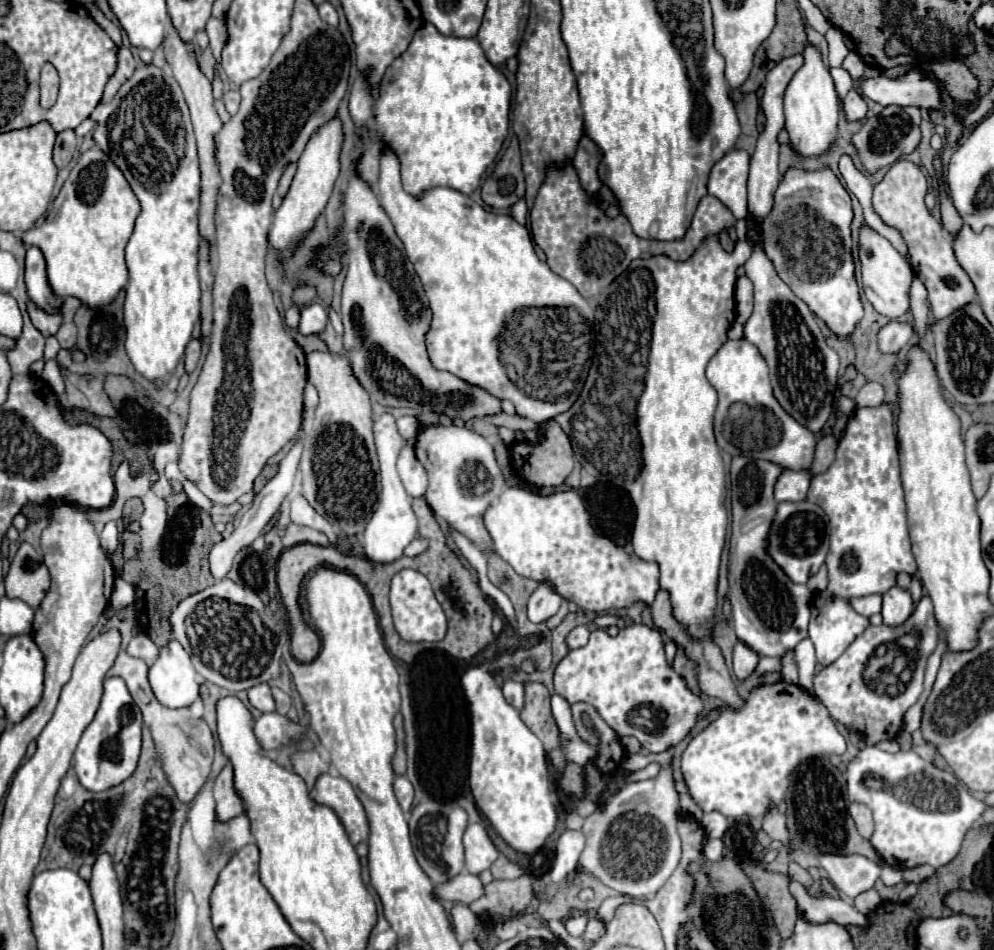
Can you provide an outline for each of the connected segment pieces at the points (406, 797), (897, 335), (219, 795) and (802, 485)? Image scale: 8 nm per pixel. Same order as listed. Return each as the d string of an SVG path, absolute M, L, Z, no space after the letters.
M397 777L393 787L395 787L395 797L397 797L401 809L403 809L405 813L409 813L411 807L413 807L413 797L415 797L415 791L413 791L411 781L409 781L407 777Z
M891 321L879 329L877 347L881 353L893 355L893 353L899 353L909 343L911 337L913 337L913 329L907 323Z
M229 763L223 767L223 771L215 779L213 797L215 797L215 809L217 809L219 821L227 823L243 813L243 801L241 797L237 797L233 789L233 769Z
M783 471L775 485L777 503L783 501L805 501L809 491L809 473L807 471Z

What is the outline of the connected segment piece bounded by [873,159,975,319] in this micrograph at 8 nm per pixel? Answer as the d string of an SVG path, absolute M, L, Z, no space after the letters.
M895 161L895 165L885 173L885 177L873 189L873 211L883 219L885 225L897 229L907 243L911 267L929 291L929 303L935 319L947 317L955 309L963 307L967 301L975 299L975 287L969 275L963 271L953 253L953 241L947 237L943 225L931 215L925 205L927 177L921 165L913 161Z

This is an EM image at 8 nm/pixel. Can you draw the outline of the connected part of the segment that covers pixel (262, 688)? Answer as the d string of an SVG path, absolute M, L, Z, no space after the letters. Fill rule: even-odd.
M267 683L263 685L255 685L249 689L249 703L259 709L261 713L269 713L275 711L275 699L271 695L271 687Z

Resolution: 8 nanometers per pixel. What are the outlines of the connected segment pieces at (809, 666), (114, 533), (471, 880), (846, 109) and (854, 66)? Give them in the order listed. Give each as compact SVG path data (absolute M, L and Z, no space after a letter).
M803 639L797 647L795 647L795 661L799 667L799 679L801 679L801 687L807 689L809 693L813 693L811 689L811 679L817 667L817 659L815 659L815 647L809 639Z
M109 521L101 531L99 531L99 541L101 541L101 547L107 549L109 553L113 553L119 545L119 529L113 521Z
M463 871L459 873L459 877L455 877L455 881L447 881L447 885L437 885L435 893L439 899L445 899L445 901L473 903L485 893L485 887L477 875Z
M851 89L845 99L843 99L843 113L847 117L847 121L861 121L867 115L867 103L863 101L863 97Z
M851 51L851 53L845 57L843 67L845 67L847 71L851 69L849 73L853 75L853 79L857 79L857 75L859 75L859 73L861 73L861 69L863 69L863 61L861 61L861 57L859 57L857 53L853 53L853 51Z

